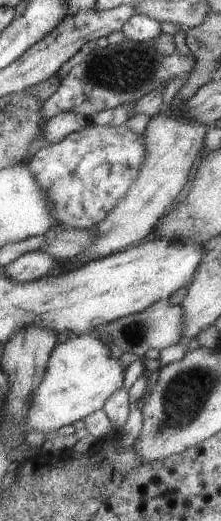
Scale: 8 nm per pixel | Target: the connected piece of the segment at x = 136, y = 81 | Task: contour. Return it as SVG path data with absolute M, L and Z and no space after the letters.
M124 38L119 45L97 47L86 62L71 68L61 80L57 91L46 100L43 115L50 120L71 111L89 119L92 114L103 110L118 108L122 104L132 105L149 92L165 89L173 78L188 76L196 62L192 54L180 56L175 52L171 56L162 56L153 42L138 43Z

